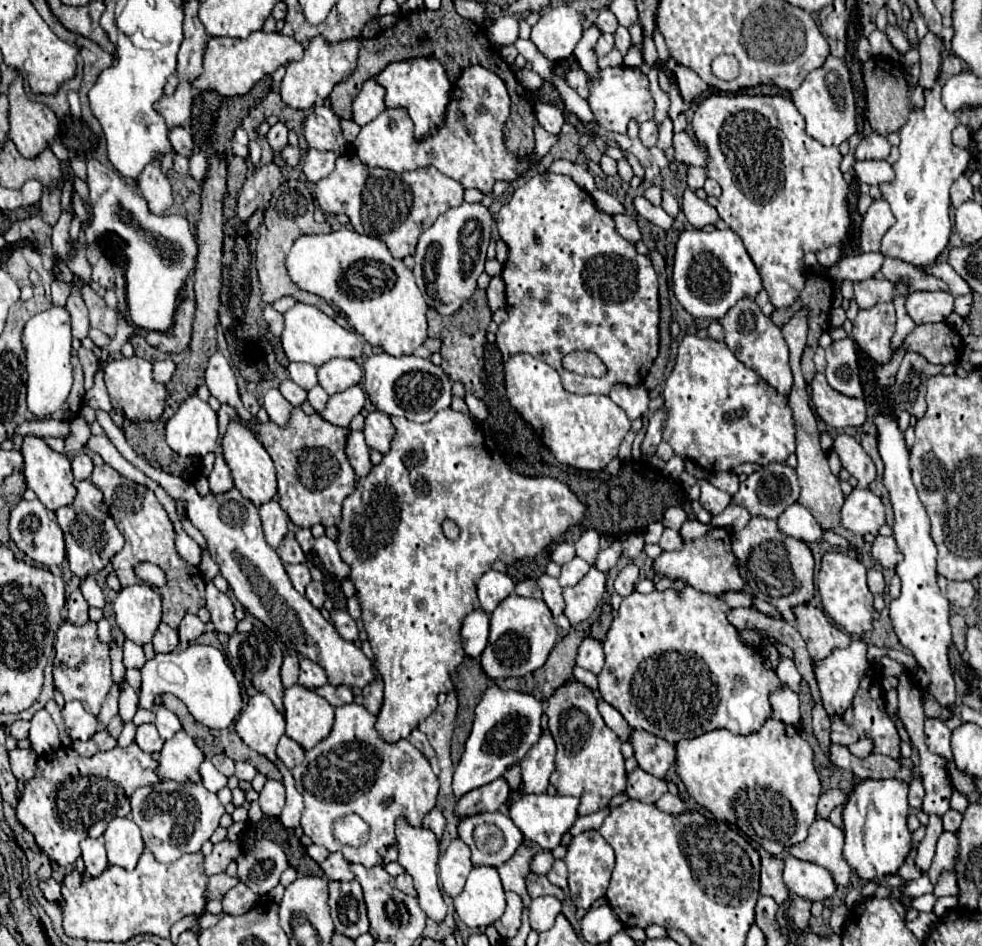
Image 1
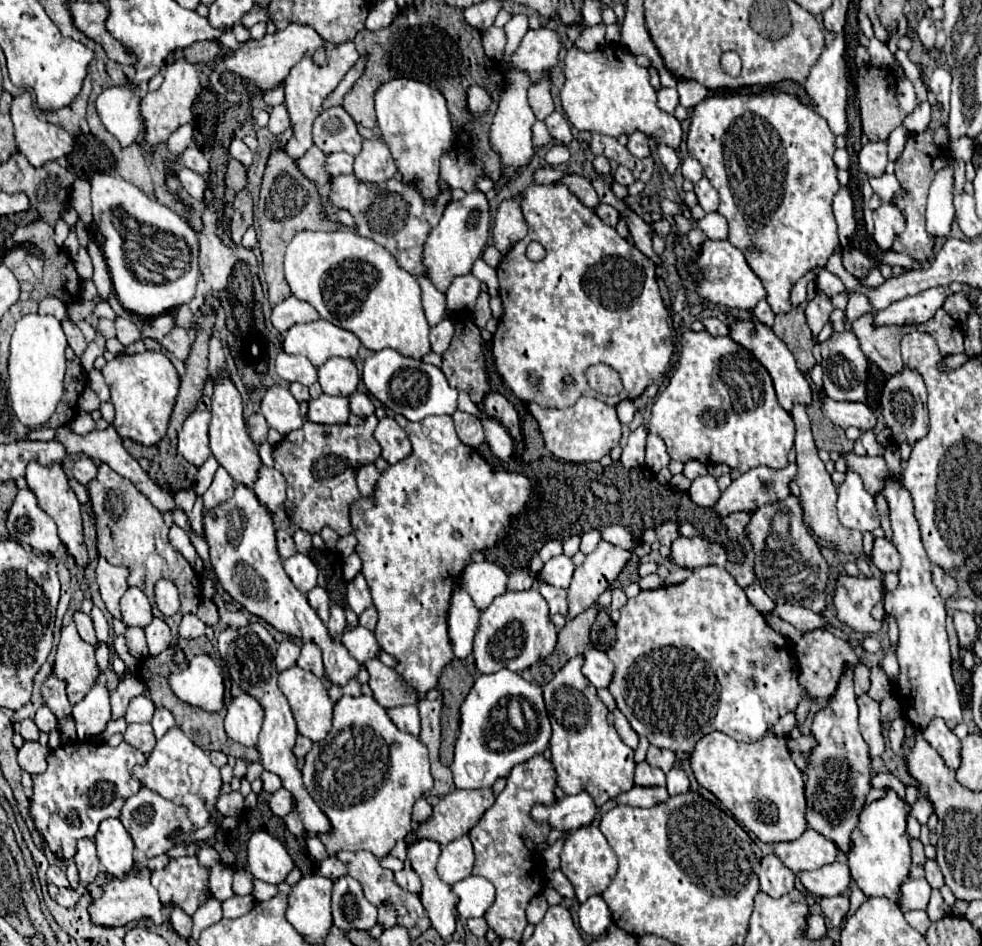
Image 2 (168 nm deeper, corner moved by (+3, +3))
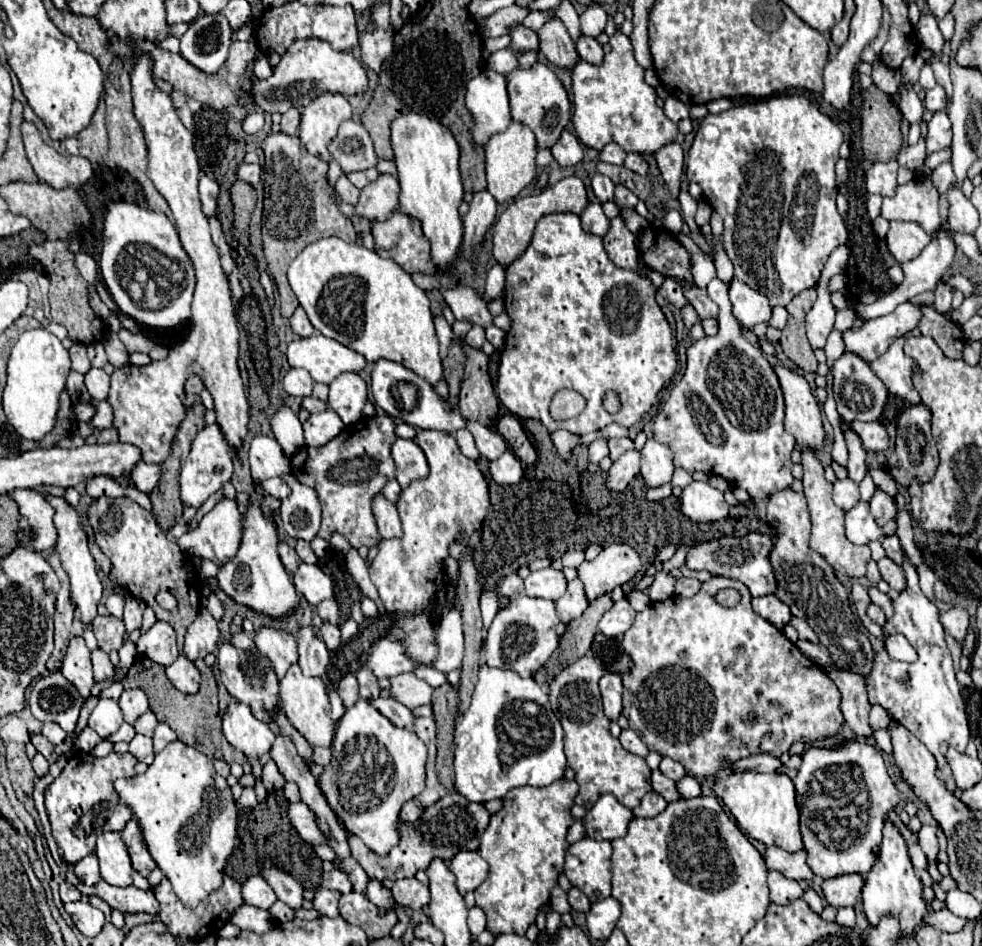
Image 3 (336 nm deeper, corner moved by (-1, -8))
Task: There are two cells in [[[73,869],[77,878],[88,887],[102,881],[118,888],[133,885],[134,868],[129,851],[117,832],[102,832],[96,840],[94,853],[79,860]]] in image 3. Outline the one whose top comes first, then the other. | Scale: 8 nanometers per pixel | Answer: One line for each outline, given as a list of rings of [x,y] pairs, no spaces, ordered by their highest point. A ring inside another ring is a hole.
[[[102,832],[96,840],[94,854],[99,861],[102,881],[118,888],[133,885],[134,868],[120,833]]]
[[[94,853],[79,860],[79,862],[73,866],[73,869],[77,878],[79,878],[85,886],[95,886],[99,884],[99,882],[102,882],[99,861]]]

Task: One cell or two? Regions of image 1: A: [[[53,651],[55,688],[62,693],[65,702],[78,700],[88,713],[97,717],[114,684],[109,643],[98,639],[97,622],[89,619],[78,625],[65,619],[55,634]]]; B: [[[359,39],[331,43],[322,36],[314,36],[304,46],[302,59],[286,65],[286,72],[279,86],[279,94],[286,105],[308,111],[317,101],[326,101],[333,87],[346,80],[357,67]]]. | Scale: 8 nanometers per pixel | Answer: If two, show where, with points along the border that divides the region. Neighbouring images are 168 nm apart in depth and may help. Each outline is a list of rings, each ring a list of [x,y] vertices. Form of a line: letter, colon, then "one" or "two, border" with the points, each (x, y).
A: one
B: one

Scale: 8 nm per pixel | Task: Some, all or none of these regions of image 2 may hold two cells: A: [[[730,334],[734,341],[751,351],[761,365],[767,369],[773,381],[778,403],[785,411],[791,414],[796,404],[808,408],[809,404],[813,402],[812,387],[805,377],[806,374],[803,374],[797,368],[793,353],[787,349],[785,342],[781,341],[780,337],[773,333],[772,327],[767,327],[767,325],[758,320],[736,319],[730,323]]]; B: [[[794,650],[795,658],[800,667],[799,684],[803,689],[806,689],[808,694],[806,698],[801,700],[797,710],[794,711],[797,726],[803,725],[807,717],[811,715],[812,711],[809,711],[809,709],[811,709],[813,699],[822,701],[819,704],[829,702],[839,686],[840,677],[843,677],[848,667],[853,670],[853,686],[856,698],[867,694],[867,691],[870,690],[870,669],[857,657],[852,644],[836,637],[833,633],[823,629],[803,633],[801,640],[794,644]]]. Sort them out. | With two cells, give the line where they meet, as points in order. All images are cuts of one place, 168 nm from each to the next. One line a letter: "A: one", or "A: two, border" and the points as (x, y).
A: one
B: one

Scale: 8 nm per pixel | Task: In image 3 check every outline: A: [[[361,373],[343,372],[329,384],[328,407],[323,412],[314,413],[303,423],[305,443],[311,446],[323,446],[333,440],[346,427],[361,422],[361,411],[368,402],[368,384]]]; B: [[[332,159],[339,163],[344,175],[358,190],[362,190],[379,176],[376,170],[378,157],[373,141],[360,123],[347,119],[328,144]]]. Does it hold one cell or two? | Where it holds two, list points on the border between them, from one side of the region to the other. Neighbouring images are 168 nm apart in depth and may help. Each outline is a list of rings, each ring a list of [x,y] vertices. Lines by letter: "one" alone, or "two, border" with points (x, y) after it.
A: two, border (328, 407), (337, 414), (346, 426)
B: two, border (375, 167), (350, 171), (346, 175)

